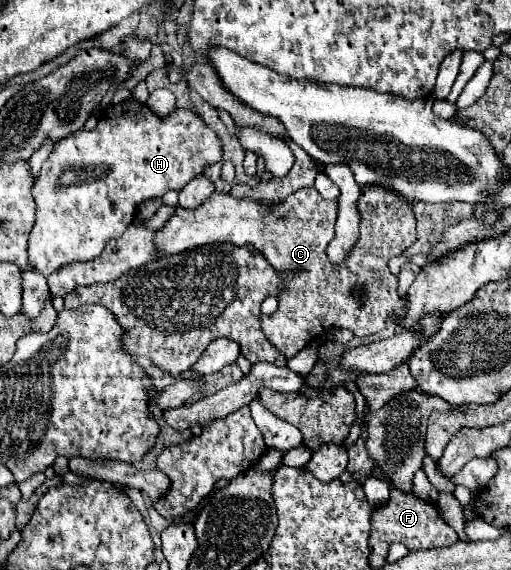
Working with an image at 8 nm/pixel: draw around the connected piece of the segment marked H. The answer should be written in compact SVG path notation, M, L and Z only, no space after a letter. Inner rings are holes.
M127 98L127 100L121 102L121 104L111 104L111 106L101 114L99 124L97 124L95 130L81 130L81 132L75 132L73 136L67 136L67 138L59 140L55 146L57 146L57 148L51 150L49 158L43 162L43 168L41 168L39 176L37 176L35 182L33 182L35 224L33 224L33 230L31 230L31 234L29 234L27 250L29 250L29 262L31 262L41 274L51 274L51 272L55 272L57 268L61 268L61 266L65 266L65 264L95 260L95 258L103 252L105 244L107 244L109 240L121 236L121 234L125 232L125 228L133 222L135 208L137 208L141 202L145 202L145 200L153 200L153 198L161 198L161 196L163 196L165 192L169 192L169 190L183 190L187 182L191 182L193 178L201 176L201 174L205 172L207 166L219 162L221 156L223 156L223 144L221 144L217 132L211 130L211 128L205 124L205 120L203 120L199 114L195 114L193 110L187 110L187 108L175 108L169 116L161 118L161 116L153 114L145 104L141 104L141 102L133 100L133 98Z

